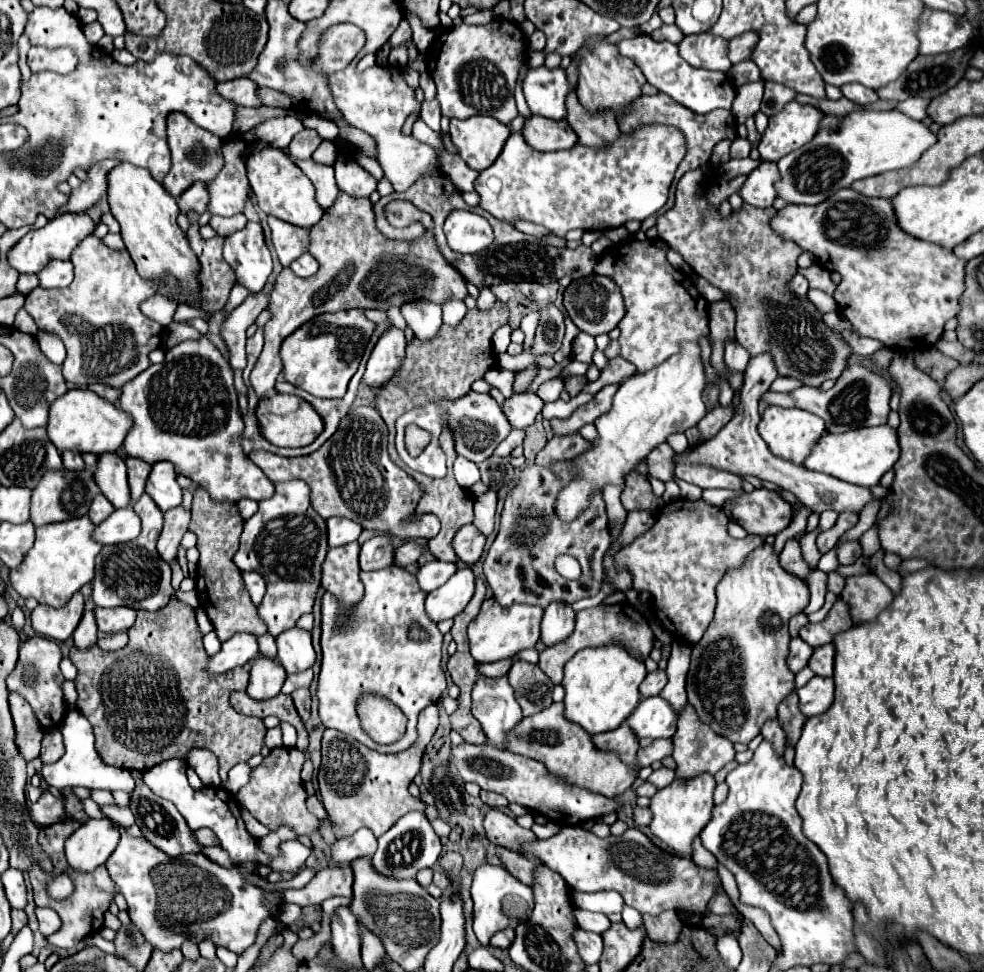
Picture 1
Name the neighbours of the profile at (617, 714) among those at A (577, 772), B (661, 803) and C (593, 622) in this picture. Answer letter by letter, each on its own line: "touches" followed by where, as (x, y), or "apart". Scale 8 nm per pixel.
A: touches (574, 722)
B: apart
C: touches (599, 646)

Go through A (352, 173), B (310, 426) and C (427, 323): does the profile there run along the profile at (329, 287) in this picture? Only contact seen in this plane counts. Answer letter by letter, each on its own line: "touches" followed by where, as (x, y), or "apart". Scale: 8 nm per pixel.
A: touches (353, 196)
B: touches (268, 394)
C: touches (421, 301)

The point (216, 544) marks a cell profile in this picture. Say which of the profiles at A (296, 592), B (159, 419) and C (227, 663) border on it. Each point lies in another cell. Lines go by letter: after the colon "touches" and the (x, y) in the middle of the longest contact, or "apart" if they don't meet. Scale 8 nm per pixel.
A: touches (238, 549)
B: touches (212, 498)
C: touches (240, 633)

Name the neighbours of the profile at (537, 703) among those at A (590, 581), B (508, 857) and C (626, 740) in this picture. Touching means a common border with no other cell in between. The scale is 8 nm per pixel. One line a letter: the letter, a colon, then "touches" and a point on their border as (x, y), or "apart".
A: apart
B: apart
C: apart

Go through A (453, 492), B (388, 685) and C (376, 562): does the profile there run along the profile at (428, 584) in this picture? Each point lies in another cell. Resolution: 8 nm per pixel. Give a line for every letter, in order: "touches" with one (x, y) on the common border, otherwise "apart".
A: touches (445, 560)
B: touches (418, 585)
C: apart

